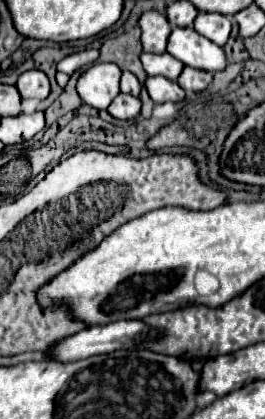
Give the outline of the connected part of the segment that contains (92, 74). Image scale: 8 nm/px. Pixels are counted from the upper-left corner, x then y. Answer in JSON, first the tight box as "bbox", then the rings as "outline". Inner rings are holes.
{"bbox":[76,64,120,110],"outline":[[[92,64],[76,82],[78,96],[84,104],[106,110],[114,96],[118,96],[120,88],[120,70],[114,64]]]}

